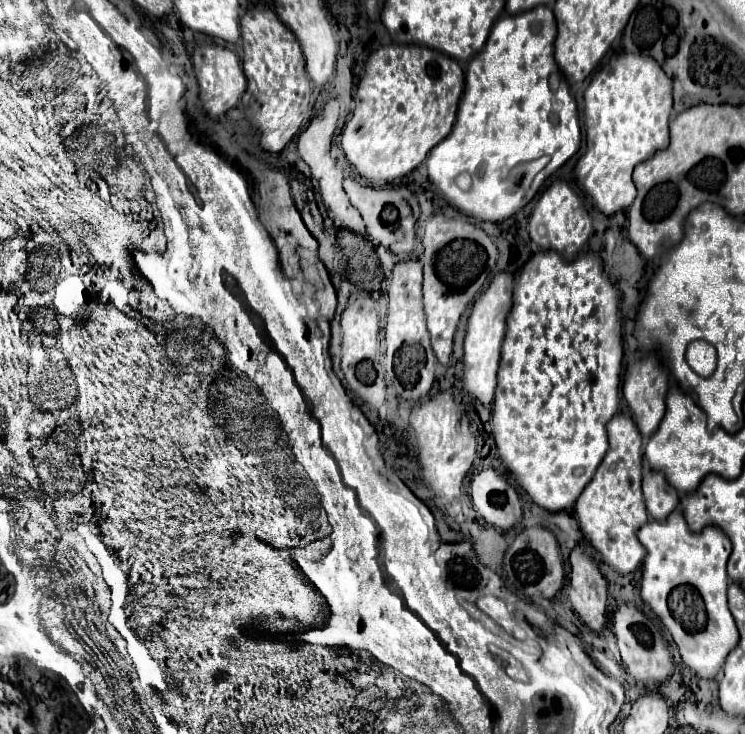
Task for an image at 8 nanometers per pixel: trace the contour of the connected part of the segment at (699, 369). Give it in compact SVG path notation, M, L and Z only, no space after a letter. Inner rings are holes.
M694 340L686 350L686 362L698 376L710 376L716 370L716 348L710 342Z

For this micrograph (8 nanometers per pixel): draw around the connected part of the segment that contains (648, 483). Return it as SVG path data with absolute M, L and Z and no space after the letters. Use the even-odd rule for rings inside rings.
M650 470L642 476L642 492L648 514L658 522L664 522L668 514L678 506L678 492L658 472Z

